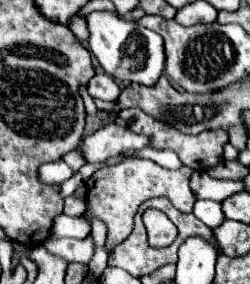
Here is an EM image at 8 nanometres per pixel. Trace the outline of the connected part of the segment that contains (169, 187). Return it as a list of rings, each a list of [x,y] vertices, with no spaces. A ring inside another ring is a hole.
[[[125,157],[123,161],[97,169],[85,183],[87,187],[87,211],[81,215],[85,221],[93,223],[93,219],[101,219],[107,225],[107,241],[105,241],[105,251],[111,255],[111,251],[123,243],[129,233],[133,231],[133,217],[137,213],[137,207],[151,199],[151,197],[167,197],[173,199],[173,205],[179,211],[191,211],[195,203],[195,195],[189,187],[189,175],[193,169],[181,167],[177,171],[169,171],[159,167],[157,163],[149,159],[139,159],[139,157]]]

